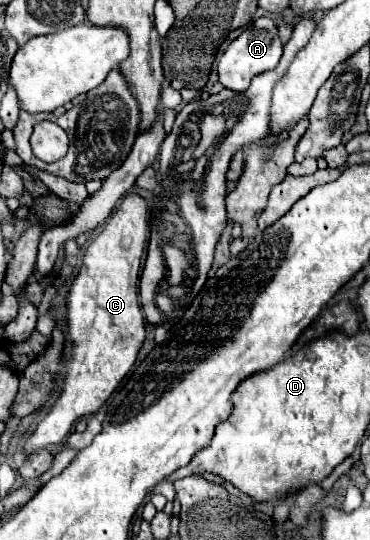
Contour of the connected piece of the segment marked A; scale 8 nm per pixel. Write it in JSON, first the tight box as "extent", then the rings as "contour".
{"extent":[217,17,283,91],"contour":[[[259,17],[257,21],[253,21],[229,47],[227,51],[221,55],[219,59],[219,67],[217,67],[217,73],[219,73],[219,83],[225,87],[225,89],[231,89],[231,91],[245,91],[249,87],[249,81],[259,75],[259,73],[265,73],[269,69],[275,69],[279,59],[283,55],[283,45],[279,41],[279,35],[277,35],[277,27],[275,23],[269,19],[269,17]]]}

